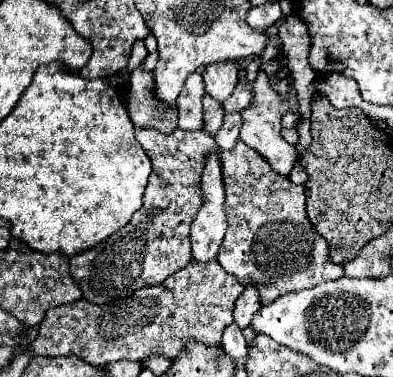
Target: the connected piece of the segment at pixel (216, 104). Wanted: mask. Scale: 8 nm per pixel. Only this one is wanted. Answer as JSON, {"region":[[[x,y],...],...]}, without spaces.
{"region":[[[204,96],[204,132],[214,134],[222,126],[224,108],[220,100],[214,100],[212,96]]]}

